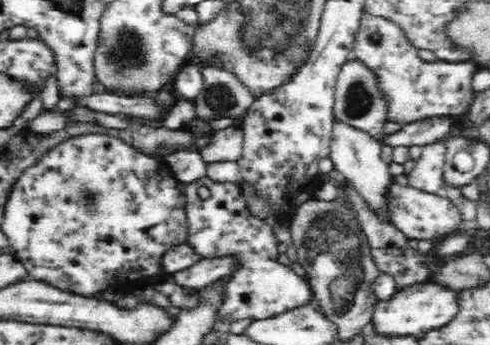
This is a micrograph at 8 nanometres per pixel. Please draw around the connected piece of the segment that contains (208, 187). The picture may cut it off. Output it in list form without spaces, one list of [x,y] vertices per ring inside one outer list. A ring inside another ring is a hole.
[[[205,175],[195,182],[186,184],[185,217],[187,225],[187,240],[185,243],[191,247],[193,253],[202,259],[229,257],[233,258],[236,267],[218,282],[221,282],[220,290],[222,298],[218,304],[217,321],[229,318],[236,322],[241,319],[263,320],[293,310],[296,306],[311,302],[313,291],[309,282],[293,271],[293,268],[281,264],[277,260],[281,252],[281,243],[276,236],[275,226],[270,222],[264,222],[248,210],[247,202],[240,190],[239,182],[215,182]]]

